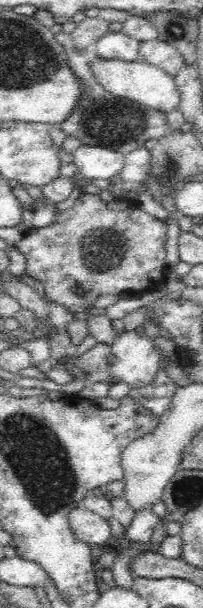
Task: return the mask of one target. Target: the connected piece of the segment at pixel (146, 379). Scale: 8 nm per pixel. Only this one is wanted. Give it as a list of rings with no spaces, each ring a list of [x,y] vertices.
[[[135,330],[117,334],[111,345],[110,364],[107,367],[116,381],[121,381],[130,386],[130,389],[146,387],[150,385],[162,367],[159,358],[159,350],[154,346],[154,342],[148,336],[139,335]]]

